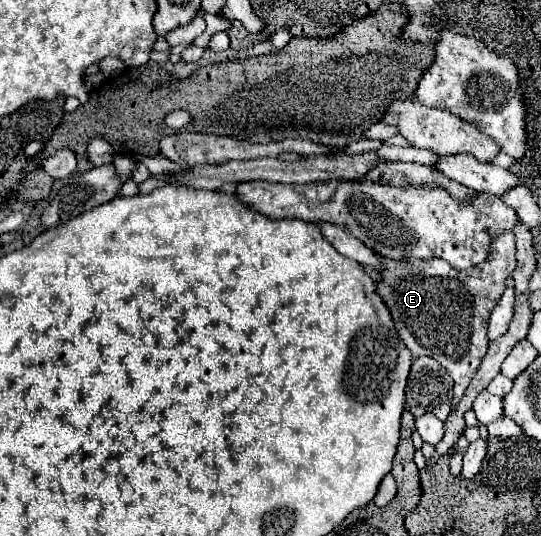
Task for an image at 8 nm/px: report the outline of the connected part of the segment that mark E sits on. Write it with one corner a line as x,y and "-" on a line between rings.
512,232
496,234
492,238
490,254
486,256
486,260
474,268
468,268
466,272
456,270
448,262
438,260
438,258
430,258
430,260
416,260
416,258
392,260
388,256
378,256
378,258
382,258
384,268
378,272
380,278
376,284
376,292
384,300
384,304
388,306
392,320
394,320
394,326
400,334
400,340
410,348
414,358
426,354
426,356
436,358
442,366
446,366
446,370
454,378
454,402
452,402
452,408
454,408
458,404
458,400
462,398
464,390
468,388
472,376
476,374
482,358
486,356
488,342
490,342
486,336
488,318
490,318
498,298
506,290
506,278
516,268
514,234

